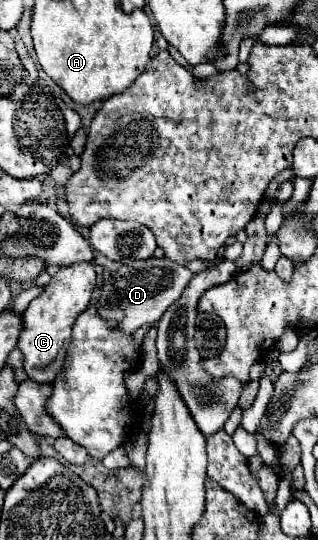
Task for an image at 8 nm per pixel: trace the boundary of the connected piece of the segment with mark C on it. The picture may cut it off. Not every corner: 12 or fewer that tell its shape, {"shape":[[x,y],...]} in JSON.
{"shape":[[93,263],[61,267],[23,313],[29,381],[53,383],[91,301]]}

